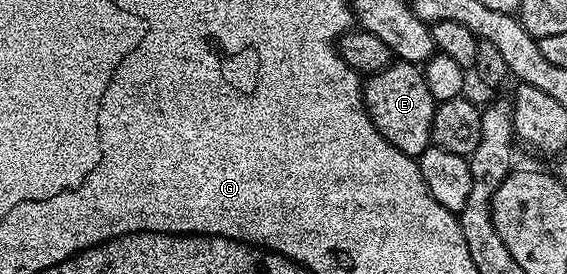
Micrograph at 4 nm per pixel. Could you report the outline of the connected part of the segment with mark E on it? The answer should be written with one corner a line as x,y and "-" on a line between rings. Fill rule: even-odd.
394,60
388,68
374,73
364,82
365,107
375,123
379,135
387,139
403,155
417,159
431,145
431,119
435,102
431,91
427,91
427,79
420,64

